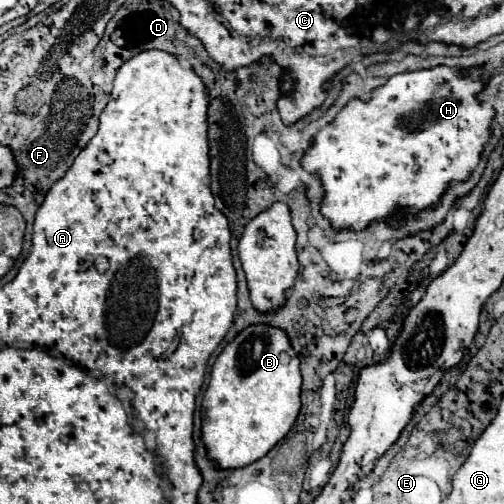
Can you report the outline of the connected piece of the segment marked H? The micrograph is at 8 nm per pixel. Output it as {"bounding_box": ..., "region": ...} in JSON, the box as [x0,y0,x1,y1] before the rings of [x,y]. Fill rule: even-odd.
{"bounding_box":[301,66,495,230],"region":[[[435,66],[435,68],[427,68],[427,70],[415,70],[415,72],[403,72],[403,74],[395,74],[391,76],[383,86],[375,88],[371,92],[371,100],[363,102],[359,98],[351,98],[347,102],[347,106],[343,106],[339,110],[339,114],[335,116],[333,122],[329,122],[327,126],[319,128],[317,134],[311,138],[311,144],[307,146],[303,158],[301,158],[301,166],[307,172],[315,172],[321,186],[323,186],[323,200],[321,200],[321,214],[331,222],[333,230],[365,230],[371,222],[375,220],[385,220],[389,226],[401,226],[405,220],[405,214],[417,216],[423,210],[433,210],[439,202],[441,196],[449,190],[451,182],[465,182],[473,168],[479,164],[481,160],[481,152],[485,148],[485,144],[491,138],[491,120],[495,118],[495,110],[491,106],[483,106],[477,100],[477,94],[485,88],[485,80],[483,80],[483,68],[477,66],[473,70],[459,70],[459,68],[449,68],[449,66]]]}

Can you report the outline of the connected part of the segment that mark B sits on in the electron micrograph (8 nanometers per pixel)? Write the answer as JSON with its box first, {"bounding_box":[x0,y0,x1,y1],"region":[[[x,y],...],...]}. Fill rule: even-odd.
{"bounding_box":[201,326,302,468],"region":[[[249,326],[225,346],[211,370],[211,382],[203,396],[203,426],[201,440],[207,448],[207,458],[217,468],[243,468],[263,458],[295,424],[301,409],[302,375],[300,360],[295,356],[287,334],[271,326]]]}

